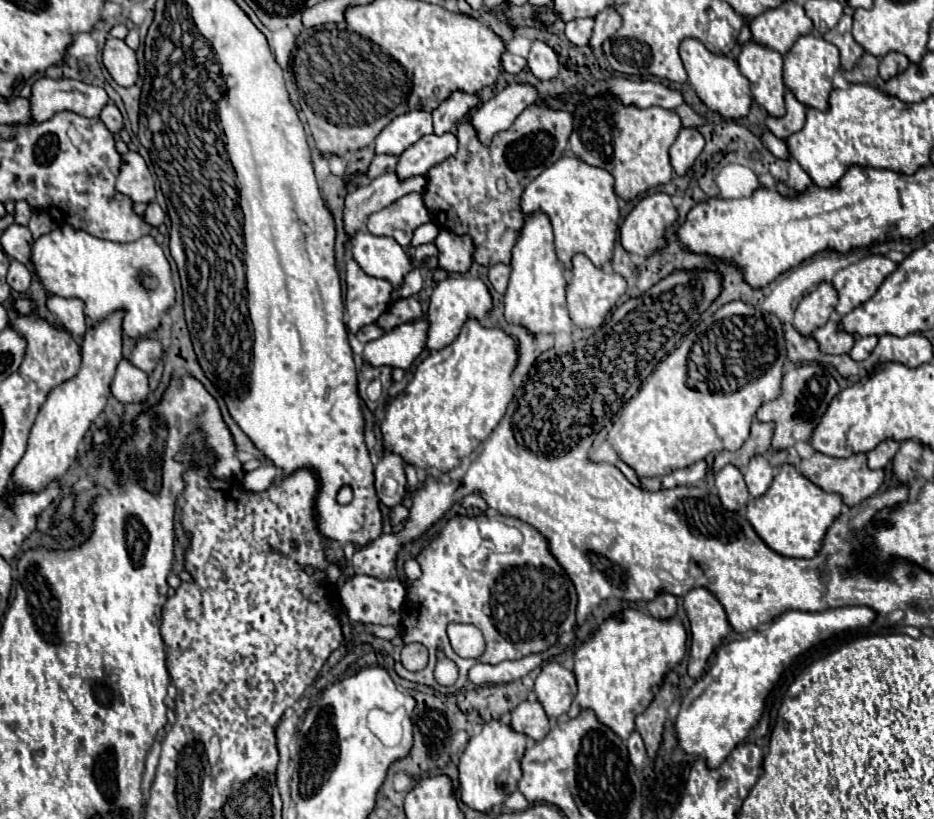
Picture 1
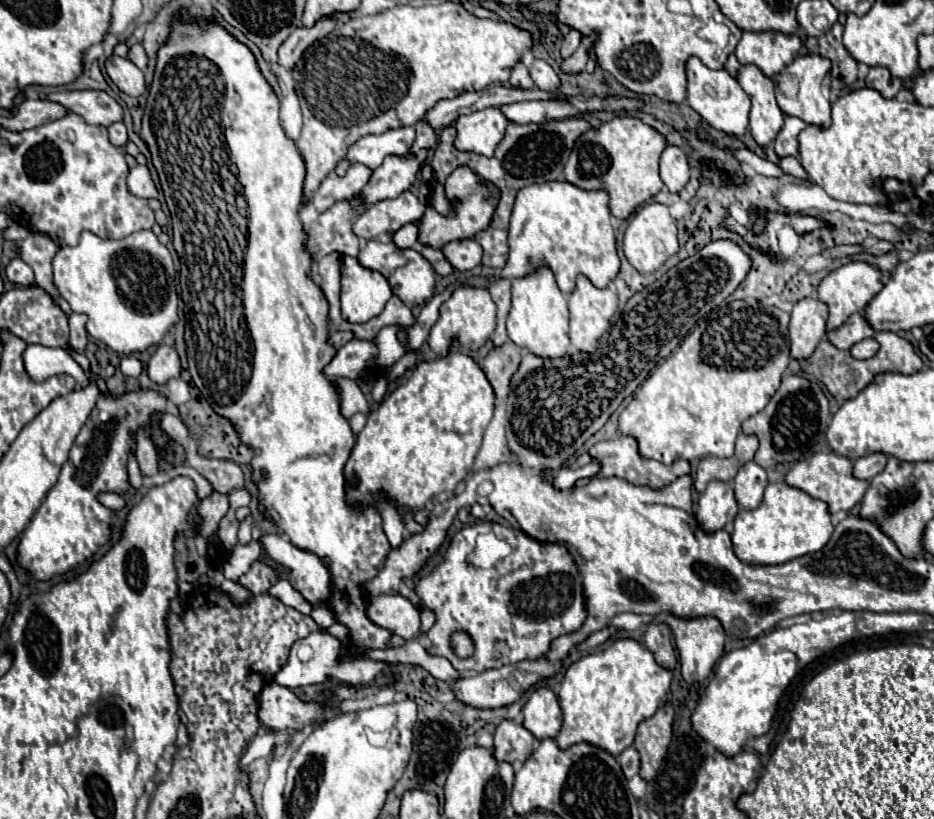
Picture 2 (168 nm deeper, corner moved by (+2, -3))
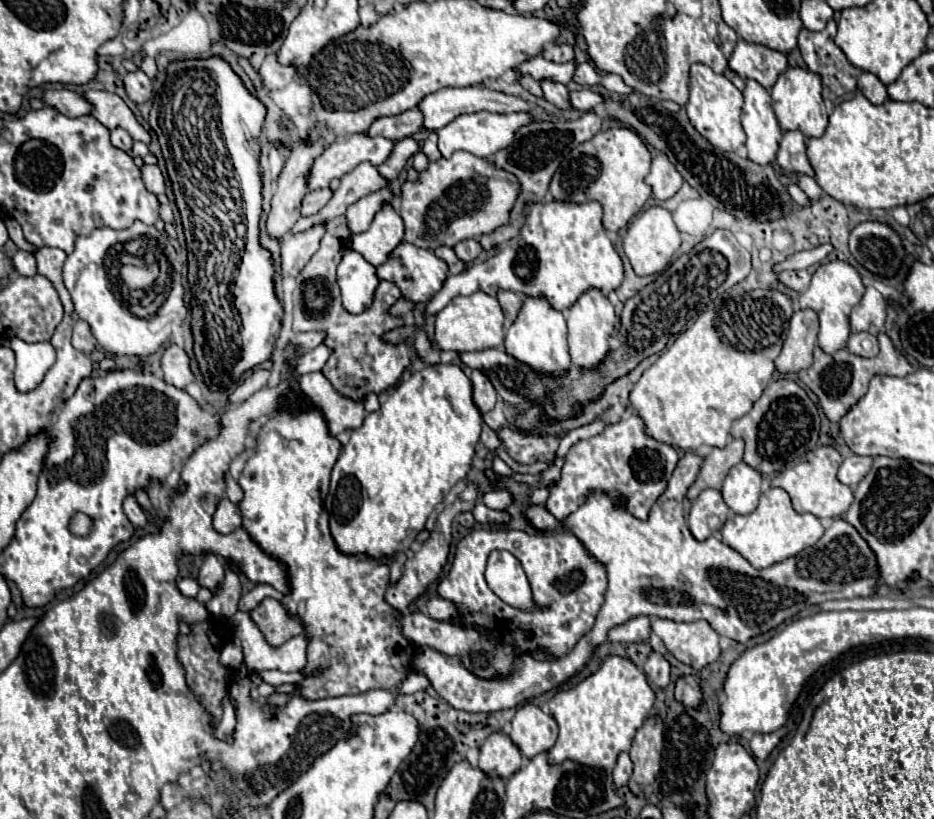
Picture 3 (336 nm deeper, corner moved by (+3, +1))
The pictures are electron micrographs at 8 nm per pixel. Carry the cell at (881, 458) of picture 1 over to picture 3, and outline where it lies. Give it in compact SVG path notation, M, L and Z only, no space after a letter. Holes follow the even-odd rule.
M852 454L848 458L844 458L844 462L838 468L838 480L850 488L856 488L858 482L864 478L864 474L868 474L868 470L872 468L872 458L870 456L858 456Z

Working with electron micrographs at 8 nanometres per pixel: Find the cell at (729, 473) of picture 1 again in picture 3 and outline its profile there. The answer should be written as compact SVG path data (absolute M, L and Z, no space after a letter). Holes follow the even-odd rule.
M704 490L694 502L688 516L688 528L696 540L706 540L710 536L718 536L726 518L728 506L722 500L718 490Z

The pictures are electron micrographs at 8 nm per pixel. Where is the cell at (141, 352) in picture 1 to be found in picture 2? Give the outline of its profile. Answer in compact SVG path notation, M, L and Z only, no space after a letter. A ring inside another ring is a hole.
M161 344L147 362L147 376L159 386L163 386L169 378L179 378L179 372L179 356L175 348L165 344Z

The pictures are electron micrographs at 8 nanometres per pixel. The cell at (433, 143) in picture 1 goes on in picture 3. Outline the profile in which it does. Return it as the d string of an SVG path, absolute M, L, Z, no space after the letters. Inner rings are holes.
M364 162L360 166L356 166L354 170L350 170L348 174L344 174L340 178L340 188L332 194L330 202L314 216L306 216L306 218L300 218L294 228L292 228L292 234L298 234L298 232L306 232L310 230L312 226L316 224L326 224L330 222L332 218L340 216L346 212L346 208L356 202L358 198L366 196L366 194L372 194L380 188L386 188L386 182L384 178L380 178L380 174L376 174L376 166Z

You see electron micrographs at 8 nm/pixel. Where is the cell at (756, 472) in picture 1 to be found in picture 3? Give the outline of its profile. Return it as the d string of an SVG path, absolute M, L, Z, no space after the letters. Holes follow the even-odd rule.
M740 462L734 466L722 486L722 498L734 514L750 514L760 498L762 476L758 470Z

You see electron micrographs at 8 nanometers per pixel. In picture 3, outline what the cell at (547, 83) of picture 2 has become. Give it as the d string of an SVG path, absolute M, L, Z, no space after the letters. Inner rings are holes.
M540 82L542 84L542 90L544 90L544 98L562 108L562 110L572 110L570 106L570 100L568 100L568 88L564 84L558 84L558 82Z

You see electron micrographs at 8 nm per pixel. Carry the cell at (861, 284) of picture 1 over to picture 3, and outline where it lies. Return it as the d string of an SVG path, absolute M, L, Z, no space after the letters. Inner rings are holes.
M824 262L812 276L810 288L800 296L800 308L810 308L820 318L820 332L818 332L818 346L826 354L834 354L836 350L846 348L850 338L850 322L848 316L852 308L864 296L864 284L860 274L846 262Z

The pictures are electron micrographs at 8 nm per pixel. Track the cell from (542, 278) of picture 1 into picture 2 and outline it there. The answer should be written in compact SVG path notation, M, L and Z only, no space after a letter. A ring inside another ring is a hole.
M541 266L535 272L513 280L513 302L511 312L507 316L507 332L509 338L521 346L531 350L541 358L559 358L567 354L569 348L569 314L567 314L567 298L559 290L555 276L549 266Z

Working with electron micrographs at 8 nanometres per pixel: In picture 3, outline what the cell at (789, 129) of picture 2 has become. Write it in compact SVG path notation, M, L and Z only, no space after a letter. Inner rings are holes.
M784 132L784 138L782 138L780 150L778 150L778 164L786 174L814 176L814 168L810 166L808 156L806 156L804 134Z

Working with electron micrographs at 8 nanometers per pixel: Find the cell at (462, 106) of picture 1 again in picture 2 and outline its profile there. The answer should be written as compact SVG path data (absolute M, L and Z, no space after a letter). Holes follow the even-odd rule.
M421 120L415 124L415 130L417 130L417 138L409 150L409 154L421 150L421 148L429 148L429 150L435 150L437 148L437 132L435 128L431 128L431 124L427 120Z

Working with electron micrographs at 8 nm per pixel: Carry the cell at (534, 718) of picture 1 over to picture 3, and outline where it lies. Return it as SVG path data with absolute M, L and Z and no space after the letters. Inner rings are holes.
M502 732L490 734L486 742L480 746L478 768L490 778L502 780L510 778L520 768L520 762L522 762L520 750Z

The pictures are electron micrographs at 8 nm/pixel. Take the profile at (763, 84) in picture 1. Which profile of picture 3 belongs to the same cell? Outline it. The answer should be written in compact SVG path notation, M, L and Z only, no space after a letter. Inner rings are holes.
M756 80L746 82L742 128L746 132L746 158L760 166L772 164L778 154L782 130L776 122L768 90L762 88Z

